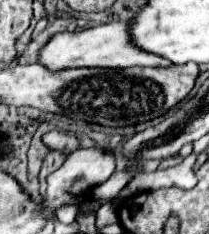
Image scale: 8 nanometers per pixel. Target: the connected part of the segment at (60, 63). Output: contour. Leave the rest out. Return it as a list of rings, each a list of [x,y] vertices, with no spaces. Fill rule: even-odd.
[[[112,21],[106,25],[96,25],[96,27],[86,27],[80,31],[64,31],[52,37],[52,41],[40,51],[38,63],[44,63],[48,69],[64,69],[64,67],[134,67],[134,65],[142,65],[142,67],[168,67],[170,61],[148,53],[144,49],[140,49],[136,43],[132,43],[130,37],[130,25],[128,21]]]

